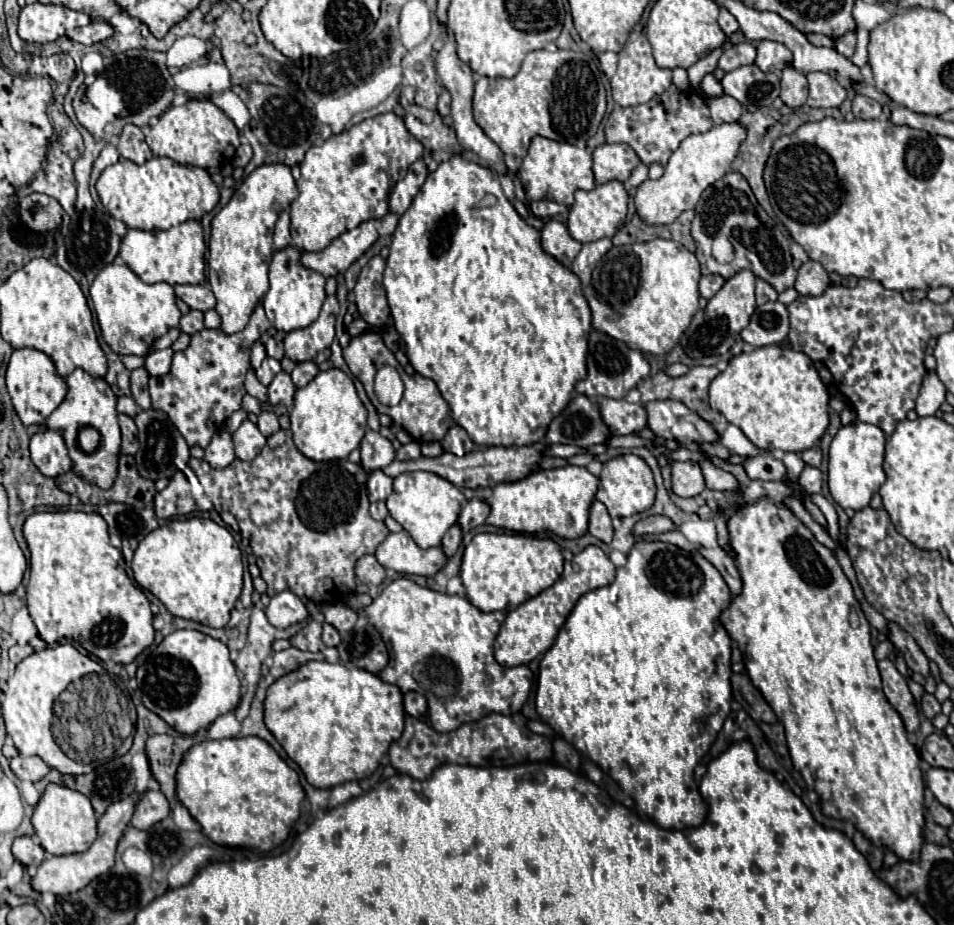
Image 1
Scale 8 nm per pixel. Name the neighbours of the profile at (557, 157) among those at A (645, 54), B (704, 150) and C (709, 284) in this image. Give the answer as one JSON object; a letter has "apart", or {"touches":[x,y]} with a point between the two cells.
{"A":"apart","B":"apart","C":"apart"}

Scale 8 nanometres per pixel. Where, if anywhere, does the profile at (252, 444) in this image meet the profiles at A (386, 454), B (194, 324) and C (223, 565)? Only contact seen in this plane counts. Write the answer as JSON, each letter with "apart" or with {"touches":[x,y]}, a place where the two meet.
{"A":"apart","B":"apart","C":"apart"}

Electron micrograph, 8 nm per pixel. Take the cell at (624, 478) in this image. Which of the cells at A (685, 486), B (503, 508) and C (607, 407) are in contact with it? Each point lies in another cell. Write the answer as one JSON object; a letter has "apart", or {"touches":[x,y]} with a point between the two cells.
{"A":"apart","B":{"touches":[597,488]},"C":"apart"}

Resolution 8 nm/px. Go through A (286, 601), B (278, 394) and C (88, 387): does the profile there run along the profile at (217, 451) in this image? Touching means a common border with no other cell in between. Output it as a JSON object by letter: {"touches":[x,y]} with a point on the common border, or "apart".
{"A":"apart","B":"apart","C":"apart"}

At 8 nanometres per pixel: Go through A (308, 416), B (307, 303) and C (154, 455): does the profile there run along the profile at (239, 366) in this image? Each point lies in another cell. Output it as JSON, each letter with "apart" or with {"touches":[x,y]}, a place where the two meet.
{"A":"apart","B":{"touches":[265,315]},"C":{"touches":[173,425]}}

